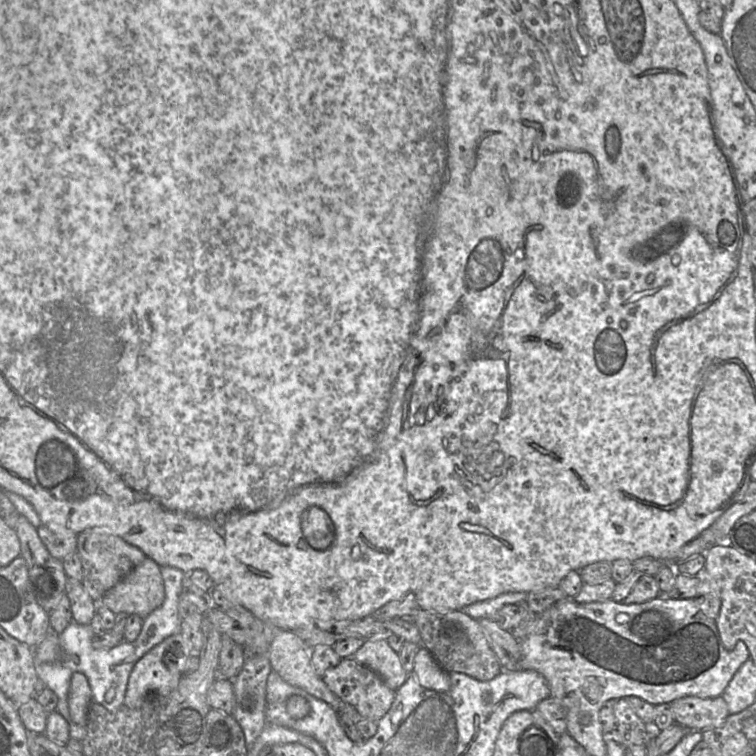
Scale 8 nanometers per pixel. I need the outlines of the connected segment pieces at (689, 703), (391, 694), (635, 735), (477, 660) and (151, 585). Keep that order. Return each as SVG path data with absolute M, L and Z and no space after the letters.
M687 696L670 704L675 724L689 730L705 731L722 725L730 715L722 696L700 698Z
M350 657L327 669L321 677L335 695L355 708L360 719L379 720L388 712L395 698L395 691L376 672Z
M625 698L614 705L615 724L608 738L626 748L632 745L648 744L646 724L636 715Z
M417 609L410 620L419 629L421 646L429 650L443 670L463 673L479 681L490 680L503 670L479 621L461 610Z
M146 557L120 582L105 593L99 603L116 615L135 614L146 618L165 599L161 566Z

